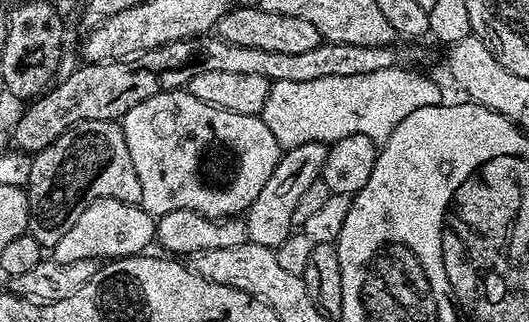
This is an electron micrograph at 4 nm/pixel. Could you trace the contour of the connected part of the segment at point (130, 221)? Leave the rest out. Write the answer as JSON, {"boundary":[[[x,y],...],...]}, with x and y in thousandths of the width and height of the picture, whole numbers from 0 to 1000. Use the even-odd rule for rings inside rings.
{"boundary":[[[181,618],[157,649],[157,661],[149,661],[149,686],[112,736],[96,773],[96,801],[108,817],[234,804],[240,792],[268,789],[280,770],[274,764],[287,758],[291,742],[293,680],[272,643],[216,618]]]}

